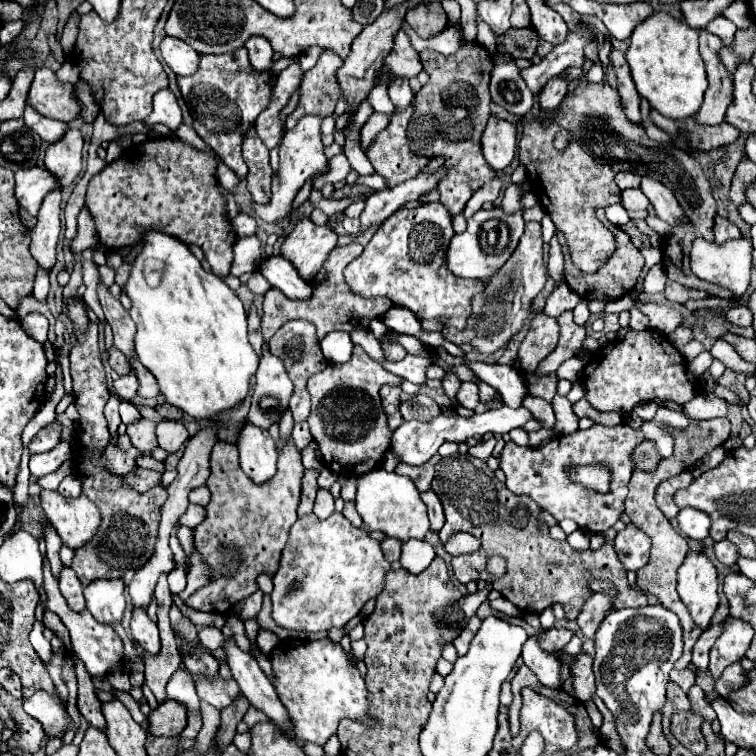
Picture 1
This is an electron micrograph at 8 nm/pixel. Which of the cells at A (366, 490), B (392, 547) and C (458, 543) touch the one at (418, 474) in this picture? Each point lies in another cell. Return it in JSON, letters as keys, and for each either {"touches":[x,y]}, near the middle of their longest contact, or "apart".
{"A":{"touches":[409,479]},"B":"apart","C":"apart"}

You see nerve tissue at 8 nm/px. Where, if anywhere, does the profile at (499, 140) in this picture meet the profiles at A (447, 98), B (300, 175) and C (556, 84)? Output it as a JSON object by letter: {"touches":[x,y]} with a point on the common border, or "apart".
{"A":{"touches":[482,151]},"B":"apart","C":"apart"}

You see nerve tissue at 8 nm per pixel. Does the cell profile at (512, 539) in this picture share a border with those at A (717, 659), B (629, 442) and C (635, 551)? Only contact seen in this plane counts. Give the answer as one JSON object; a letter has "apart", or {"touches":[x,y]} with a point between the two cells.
{"A":"apart","B":{"touches":[524,494]},"C":{"touches":[617,557]}}

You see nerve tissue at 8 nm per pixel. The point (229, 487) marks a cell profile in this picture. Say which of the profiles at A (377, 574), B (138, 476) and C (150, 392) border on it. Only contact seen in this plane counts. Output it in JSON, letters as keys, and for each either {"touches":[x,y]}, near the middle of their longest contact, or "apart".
{"A":{"touches":[285,545]},"B":"apart","C":"apart"}

